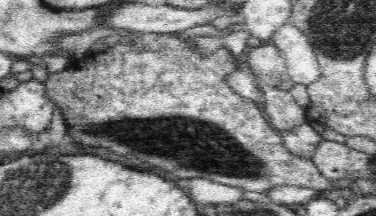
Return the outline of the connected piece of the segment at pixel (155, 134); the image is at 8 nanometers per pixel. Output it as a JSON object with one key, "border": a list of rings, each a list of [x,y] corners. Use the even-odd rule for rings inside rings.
{"border":[[[138,33],[134,36],[134,41],[129,44],[117,44],[109,47],[105,52],[97,53],[97,72],[89,70],[89,60],[87,66],[81,70],[64,69],[63,72],[51,73],[47,80],[47,93],[51,95],[51,99],[55,101],[56,108],[61,112],[63,121],[68,130],[69,136],[73,138],[75,144],[81,146],[93,146],[93,148],[101,148],[101,150],[109,150],[115,152],[119,158],[125,158],[127,162],[133,162],[133,166],[153,166],[165,174],[173,174],[175,178],[205,178],[209,181],[227,186],[235,186],[243,190],[252,190],[263,192],[276,186],[302,186],[303,188],[315,188],[328,193],[333,188],[332,180],[321,175],[317,169],[316,163],[309,158],[304,158],[304,155],[297,155],[285,144],[283,136],[275,132],[275,128],[271,128],[267,116],[264,114],[261,107],[255,105],[252,100],[245,98],[225,83],[229,78],[229,74],[244,69],[245,66],[240,63],[240,59],[235,57],[231,51],[225,47],[218,48],[208,55],[201,55],[199,49],[195,49],[191,45],[192,39],[179,38],[175,33]]]}

